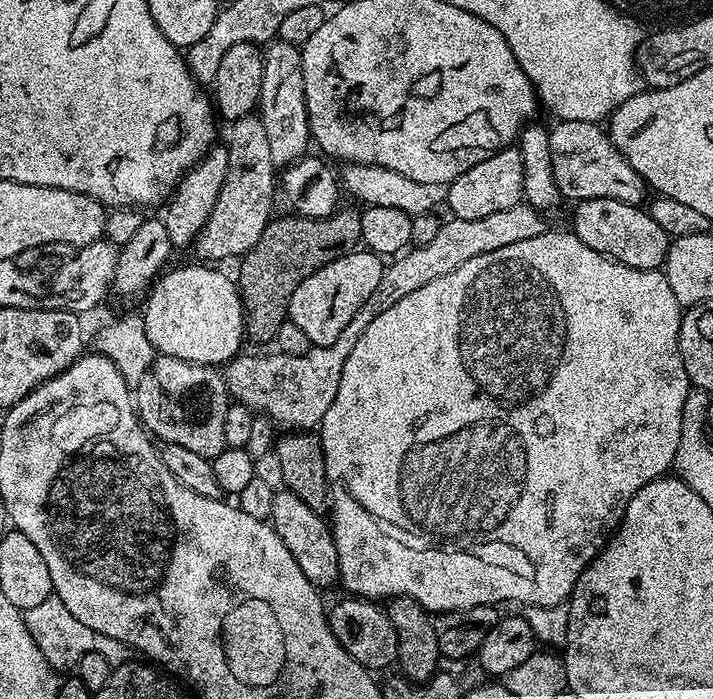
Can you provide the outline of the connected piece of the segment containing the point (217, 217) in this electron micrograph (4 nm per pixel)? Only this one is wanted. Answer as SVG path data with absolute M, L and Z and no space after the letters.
M259 115L243 116L231 121L227 127L222 132L222 144L228 150L226 182L222 182L218 202L214 202L210 218L194 241L195 259L200 262L243 258L261 238L274 214L272 208L274 190L278 188L278 165L271 157L266 128L262 126Z

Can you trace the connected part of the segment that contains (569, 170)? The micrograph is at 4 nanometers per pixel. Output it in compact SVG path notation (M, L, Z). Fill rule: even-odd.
M561 120L553 125L550 128L550 159L554 165L554 182L558 182L558 190L565 201L614 198L618 202L637 206L645 203L650 189L642 174L626 162L599 123Z

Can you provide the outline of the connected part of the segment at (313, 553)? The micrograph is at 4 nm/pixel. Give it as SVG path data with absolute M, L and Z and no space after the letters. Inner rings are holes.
M280 490L280 493L272 500L270 523L282 538L286 550L294 554L294 562L298 562L302 574L306 574L306 578L310 578L310 582L316 585L317 589L325 590L324 588L330 587L332 583L335 585L339 581L338 550L334 546L329 521L321 513L306 506L306 502L298 498L298 494Z

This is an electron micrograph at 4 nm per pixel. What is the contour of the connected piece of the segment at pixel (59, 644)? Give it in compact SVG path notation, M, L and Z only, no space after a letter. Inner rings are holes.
M55 594L48 596L41 605L25 609L24 615L31 636L35 638L37 646L53 669L73 669L88 652L100 652L114 668L131 661L132 650L128 645L98 634L96 630L91 630L90 626L79 622Z

